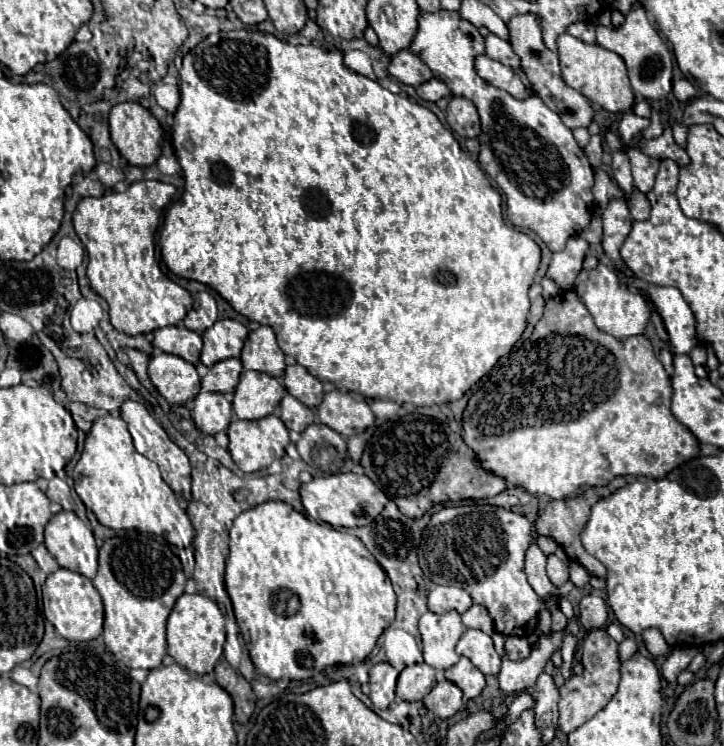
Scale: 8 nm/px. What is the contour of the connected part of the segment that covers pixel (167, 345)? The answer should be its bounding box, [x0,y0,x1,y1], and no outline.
[153,326,203,366]

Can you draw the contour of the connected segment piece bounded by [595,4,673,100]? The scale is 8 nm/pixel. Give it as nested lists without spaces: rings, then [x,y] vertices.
[[[643,4],[637,10],[625,14],[625,22],[617,28],[607,28],[597,24],[597,44],[619,54],[627,64],[627,74],[631,80],[631,88],[647,100],[661,100],[671,92],[671,76],[673,76],[673,54],[657,34],[657,30],[649,24],[645,16]]]

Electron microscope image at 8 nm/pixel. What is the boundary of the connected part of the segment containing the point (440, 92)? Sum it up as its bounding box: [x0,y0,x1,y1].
[417,78,449,102]

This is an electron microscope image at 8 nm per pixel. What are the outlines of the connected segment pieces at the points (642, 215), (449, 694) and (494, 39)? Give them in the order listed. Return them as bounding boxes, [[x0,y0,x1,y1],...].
[[629,190,651,220],[423,680,461,718],[485,34,519,68]]

